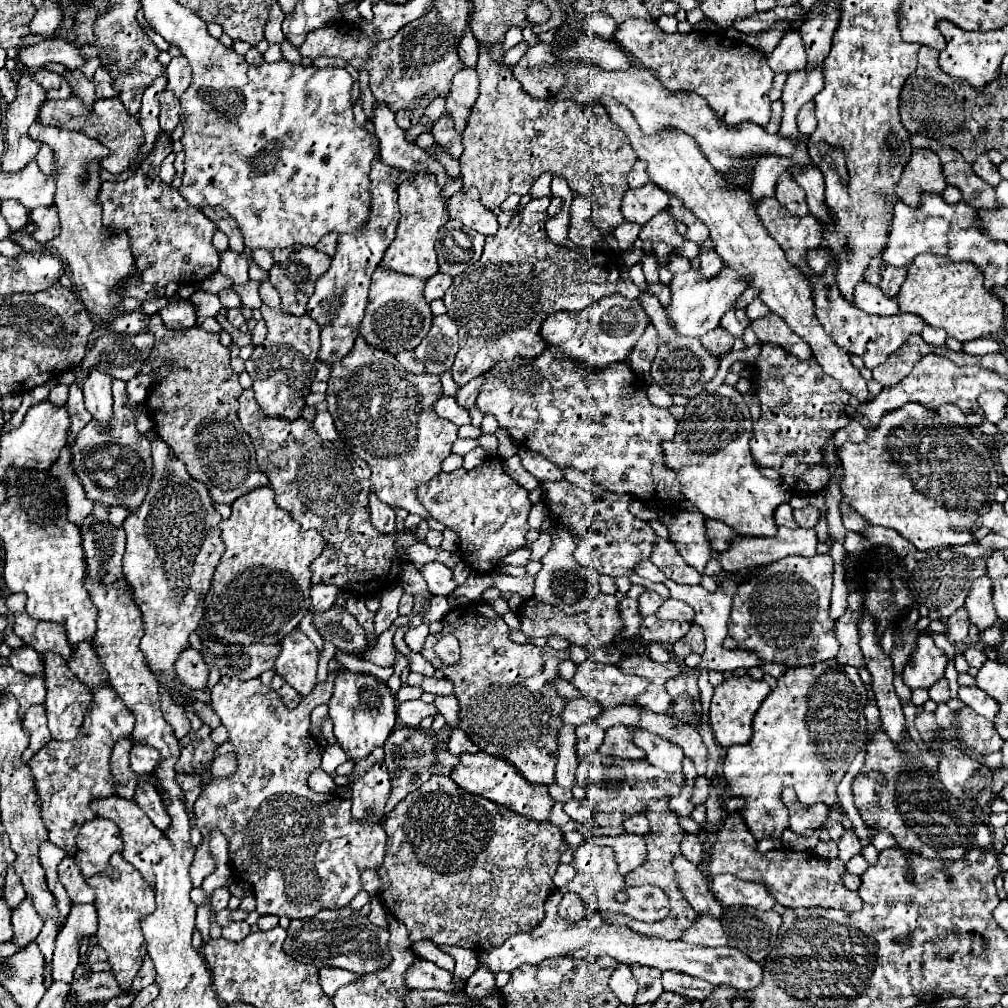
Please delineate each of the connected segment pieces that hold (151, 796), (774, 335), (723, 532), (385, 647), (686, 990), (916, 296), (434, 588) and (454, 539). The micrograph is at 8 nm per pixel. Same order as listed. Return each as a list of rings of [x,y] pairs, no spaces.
[[[139,786],[139,798],[135,798],[135,802],[141,806],[141,810],[145,810],[149,814],[151,822],[159,830],[163,830],[163,832],[169,830],[171,818],[169,818],[167,810],[165,810],[165,806],[153,786]]]
[[[767,314],[759,320],[753,320],[751,328],[761,342],[779,342],[779,346],[783,346],[789,354],[795,354],[797,358],[807,360],[813,356],[811,348],[803,342],[803,338],[793,334],[787,328],[787,322],[783,322],[783,318],[779,318],[777,314]]]
[[[711,518],[705,520],[705,526],[707,526],[707,538],[709,538],[711,548],[717,552],[727,550],[729,540],[735,536],[735,532],[727,524],[723,524],[719,520],[711,520]]]
[[[395,626],[379,636],[377,646],[363,650],[363,654],[359,654],[359,656],[363,660],[377,664],[377,666],[391,666],[393,668],[397,664],[397,650],[393,646],[393,634],[395,634]]]
[[[663,972],[663,988],[667,992],[681,994],[699,1002],[709,998],[713,990],[713,986],[707,980],[691,978],[689,974],[679,974],[679,972]]]
[[[919,254],[911,266],[909,274],[897,294],[897,304],[901,312],[919,314],[929,326],[943,328],[949,336],[959,342],[975,340],[983,336],[993,336],[1003,328],[1003,302],[985,290],[983,274],[971,262],[953,262],[943,256]]]
[[[431,562],[427,564],[423,570],[421,570],[423,578],[427,580],[429,584],[429,590],[431,594],[441,594],[441,596],[449,596],[455,588],[457,588],[457,582],[453,580],[453,570],[439,564],[439,562]]]
[[[450,529],[443,531],[443,541],[440,546],[443,550],[455,552],[459,549],[458,536]]]

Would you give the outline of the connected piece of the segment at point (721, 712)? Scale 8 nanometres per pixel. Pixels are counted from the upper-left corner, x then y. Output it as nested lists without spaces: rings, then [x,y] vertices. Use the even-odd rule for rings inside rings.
[[[749,674],[747,676],[731,676],[721,686],[715,688],[709,718],[711,718],[711,728],[713,728],[715,740],[723,748],[729,748],[733,744],[747,744],[751,740],[753,716],[769,692],[771,692],[771,688],[765,680],[755,680]]]

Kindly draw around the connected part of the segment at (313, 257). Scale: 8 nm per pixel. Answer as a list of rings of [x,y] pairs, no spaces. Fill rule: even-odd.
[[[289,246],[283,250],[273,250],[273,258],[275,258],[275,266],[269,270],[269,280],[281,296],[283,312],[293,314],[293,316],[303,316],[305,304],[315,290],[315,282],[319,276],[323,276],[327,272],[331,258],[327,254],[317,252],[315,248],[307,248],[307,246]]]

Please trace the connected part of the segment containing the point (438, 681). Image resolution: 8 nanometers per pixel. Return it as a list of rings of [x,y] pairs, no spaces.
[[[423,676],[421,680],[421,688],[423,692],[431,692],[431,694],[453,694],[453,686],[451,680],[447,678],[435,678],[435,676]]]

